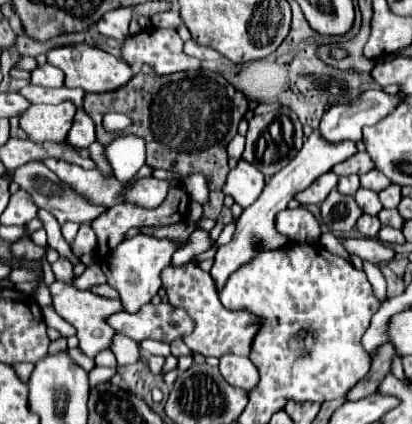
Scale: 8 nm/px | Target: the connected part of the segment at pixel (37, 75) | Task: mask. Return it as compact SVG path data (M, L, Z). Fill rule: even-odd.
M52 64L36 66L30 72L30 84L46 86L46 88L60 88L64 84L64 74L56 66L52 66Z

